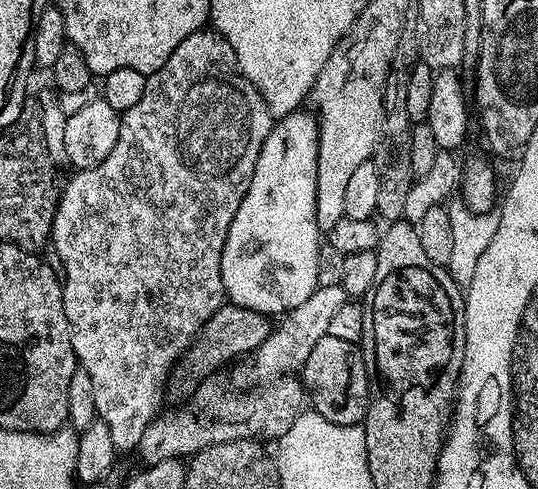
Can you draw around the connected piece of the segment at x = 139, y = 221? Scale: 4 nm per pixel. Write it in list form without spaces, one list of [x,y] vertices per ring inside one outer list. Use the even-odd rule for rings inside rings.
[[[203,27],[198,32],[188,35],[176,51],[155,73],[146,78],[143,97],[127,113],[121,114],[120,135],[116,147],[99,165],[91,169],[75,172],[74,178],[61,190],[58,208],[54,210],[54,222],[50,232],[52,249],[63,260],[66,276],[62,281],[62,302],[64,315],[68,315],[68,327],[72,335],[74,355],[78,358],[81,369],[88,371],[92,379],[92,391],[96,394],[96,411],[98,417],[112,431],[112,443],[120,451],[137,450],[144,427],[158,416],[162,405],[162,388],[171,380],[172,374],[180,360],[189,349],[194,336],[204,327],[210,318],[210,281],[222,280],[222,248],[228,239],[228,227],[236,215],[236,207],[244,199],[252,183],[252,171],[256,171],[256,159],[260,159],[260,147],[268,139],[274,127],[275,118],[270,115],[268,103],[264,103],[262,92],[238,69],[238,54],[232,51],[225,37]]]

